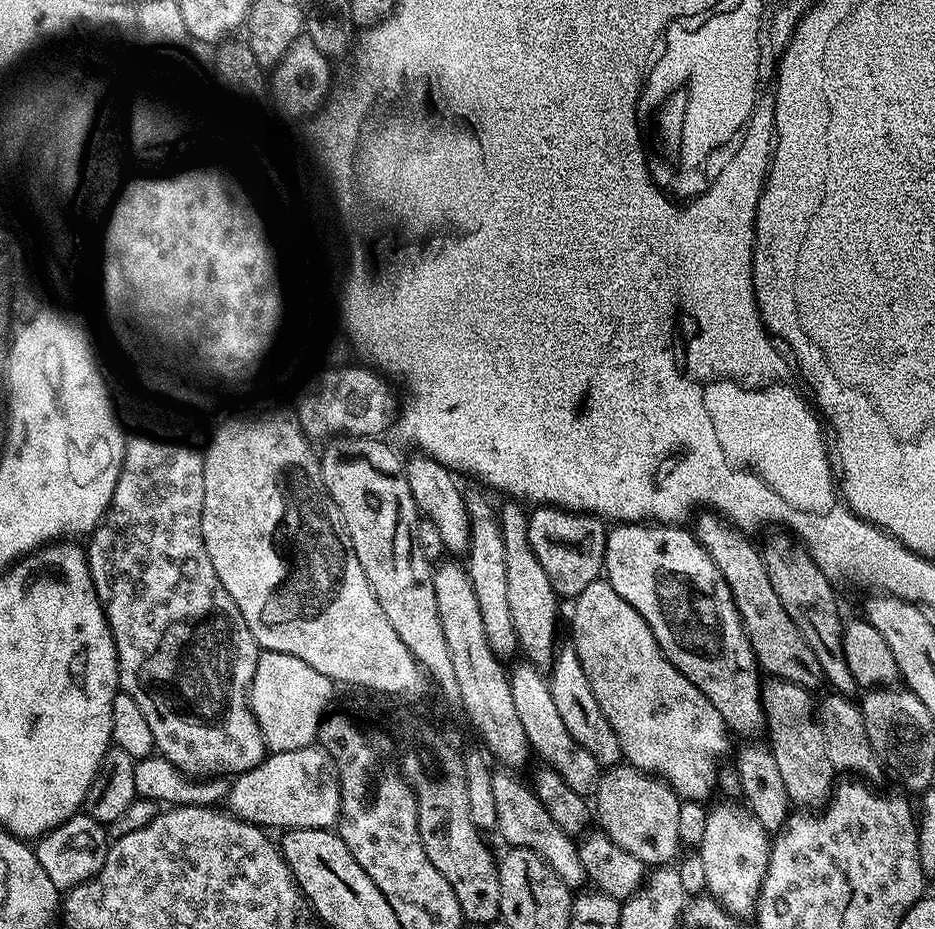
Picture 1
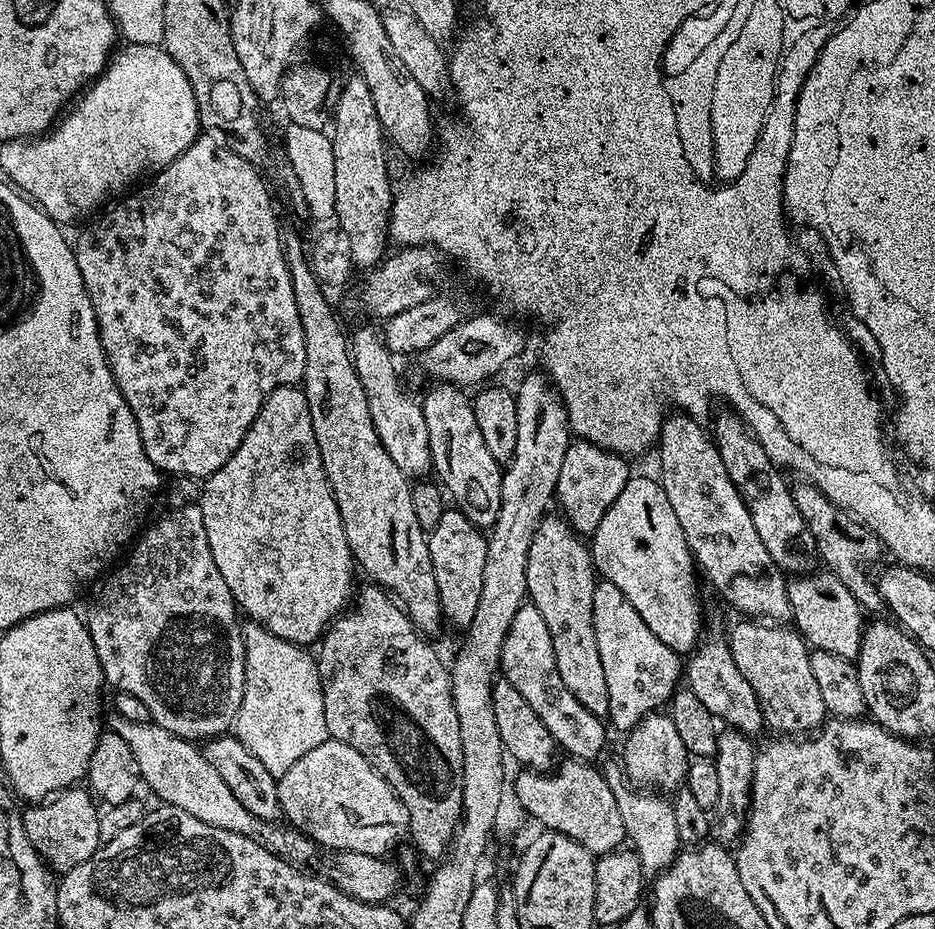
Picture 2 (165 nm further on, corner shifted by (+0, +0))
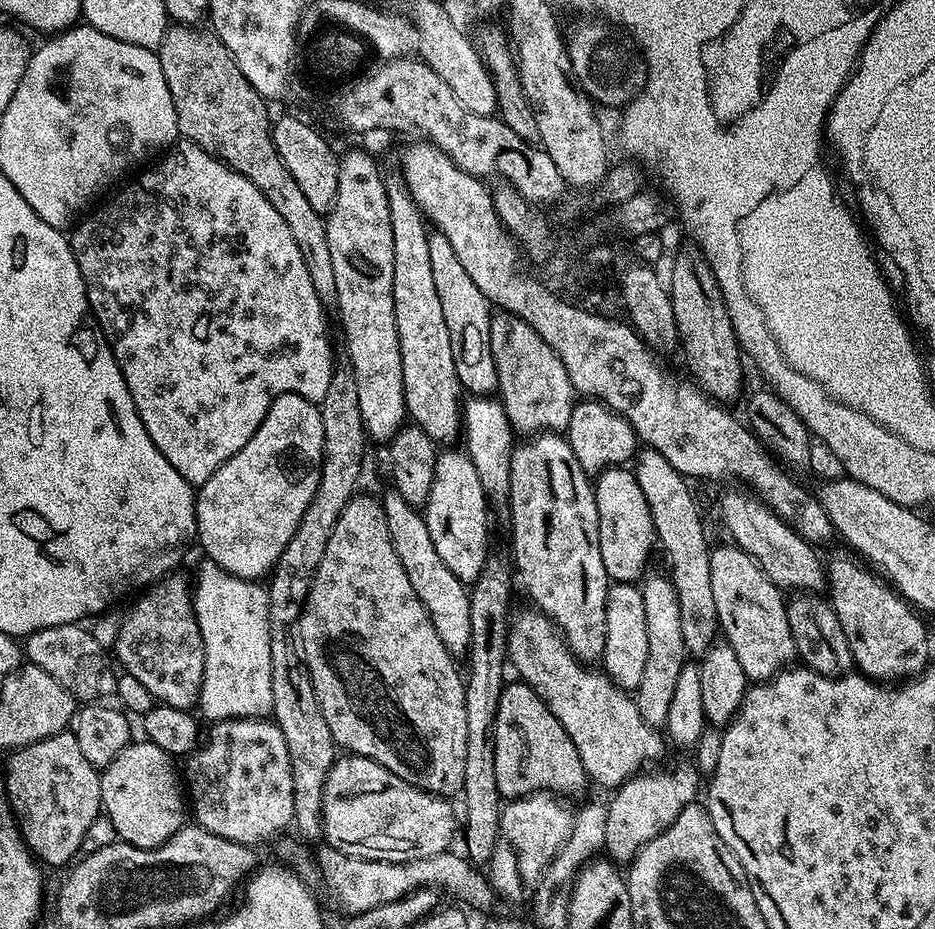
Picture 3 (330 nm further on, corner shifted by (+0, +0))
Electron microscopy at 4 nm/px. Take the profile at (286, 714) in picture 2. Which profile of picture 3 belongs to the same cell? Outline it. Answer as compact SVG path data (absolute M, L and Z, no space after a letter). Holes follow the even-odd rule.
M205 559L194 576L192 605L204 643L204 673L198 712L208 722L264 718L272 711L270 694L270 630L268 629L268 590L263 583L243 580Z

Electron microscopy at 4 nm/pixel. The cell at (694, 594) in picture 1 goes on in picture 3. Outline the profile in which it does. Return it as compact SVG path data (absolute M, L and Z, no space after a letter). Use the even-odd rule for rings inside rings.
M624 466L608 468L595 477L594 491L602 566L606 566L613 581L639 581L645 575L644 567L652 556L652 544L654 548L657 539L650 506L646 502L646 494L642 494L642 486L638 486L635 471Z

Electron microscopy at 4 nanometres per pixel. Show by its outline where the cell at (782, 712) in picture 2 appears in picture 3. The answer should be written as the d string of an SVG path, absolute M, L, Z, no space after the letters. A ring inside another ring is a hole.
M726 542L721 548L713 547L711 554L710 586L714 586L714 604L723 639L732 647L734 654L738 654L738 662L742 662L742 670L749 681L771 680L797 659L785 593L776 587L754 557L734 543Z

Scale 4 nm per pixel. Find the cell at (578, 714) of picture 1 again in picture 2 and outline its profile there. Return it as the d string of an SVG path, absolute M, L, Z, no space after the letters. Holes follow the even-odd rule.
M545 515L541 519L540 525L534 530L526 554L527 599L536 607L538 614L542 614L542 619L546 622L546 630L550 630L550 642L554 646L554 662L558 662L558 674L562 682L566 682L566 690L570 690L570 694L574 694L574 698L586 710L590 710L590 714L604 718L610 710L610 694L606 694L606 674L602 671L602 660L598 658L592 618L594 586L598 576L594 571L589 545L572 531L567 520L559 515L556 515L557 517L552 515Z

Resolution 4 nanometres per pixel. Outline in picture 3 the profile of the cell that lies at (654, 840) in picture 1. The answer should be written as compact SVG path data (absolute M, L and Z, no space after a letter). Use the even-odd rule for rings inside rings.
M667 575L643 577L639 585L642 607L646 609L646 667L642 670L642 682L634 690L638 714L650 727L664 728L666 714L670 714L670 702L674 699L674 686L682 666L689 659L686 638L682 638L682 610L678 608L678 594Z

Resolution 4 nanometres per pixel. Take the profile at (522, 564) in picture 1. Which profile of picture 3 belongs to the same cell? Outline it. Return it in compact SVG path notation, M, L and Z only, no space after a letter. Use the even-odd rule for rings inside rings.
M437 230L429 231L428 241L430 270L434 270L434 290L438 290L438 302L442 302L446 330L450 330L450 350L454 353L454 370L460 379L460 387L473 396L492 396L500 386L494 354L490 350L493 305L489 304L473 279L466 274L446 234Z

